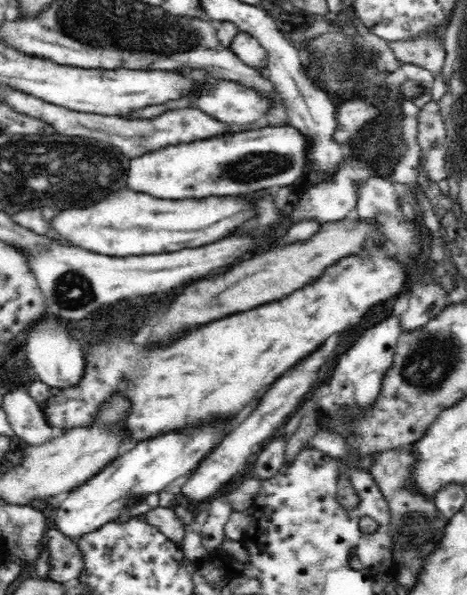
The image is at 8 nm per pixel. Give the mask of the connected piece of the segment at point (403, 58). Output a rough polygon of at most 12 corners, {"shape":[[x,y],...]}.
{"shape":[[443,38],[387,41],[400,64],[425,66],[433,76],[446,56]]}

